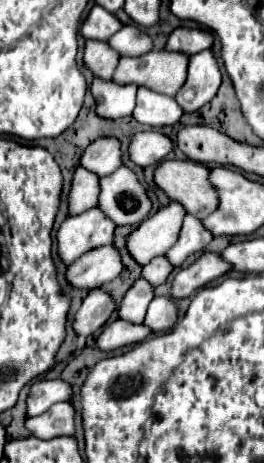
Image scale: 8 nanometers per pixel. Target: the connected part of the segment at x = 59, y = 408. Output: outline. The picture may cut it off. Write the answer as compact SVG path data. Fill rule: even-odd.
M56 403L46 413L38 417L28 417L26 427L38 437L38 439L52 439L62 435L74 435L76 409L72 403Z

